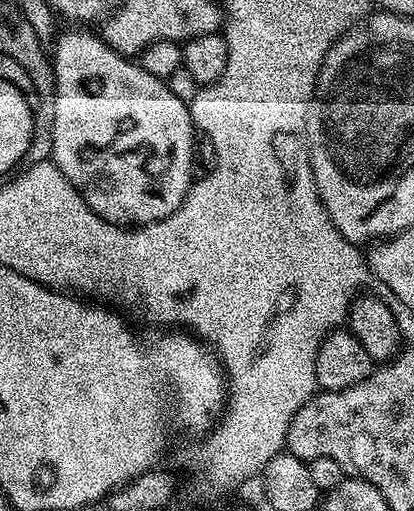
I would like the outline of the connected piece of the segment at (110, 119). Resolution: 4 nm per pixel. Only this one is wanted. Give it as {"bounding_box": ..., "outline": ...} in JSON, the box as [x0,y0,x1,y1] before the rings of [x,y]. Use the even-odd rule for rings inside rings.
{"bounding_box":[51,28,195,228],"outline":[[[85,28],[69,29],[73,30],[67,31],[66,34],[65,31],[58,33],[55,45],[51,50],[55,106],[52,161],[57,163],[65,179],[80,192],[83,200],[87,200],[89,207],[103,220],[114,222],[117,226],[136,228],[152,222],[161,222],[164,218],[171,217],[175,208],[179,208],[179,204],[185,199],[191,179],[194,177],[195,127],[193,118],[189,114],[188,105],[183,100],[179,100],[179,96],[175,96],[175,92],[171,92],[166,79],[158,78],[151,72],[145,71],[142,65],[130,60],[126,55],[116,54],[96,33],[88,34],[85,31],[88,29]]]}

